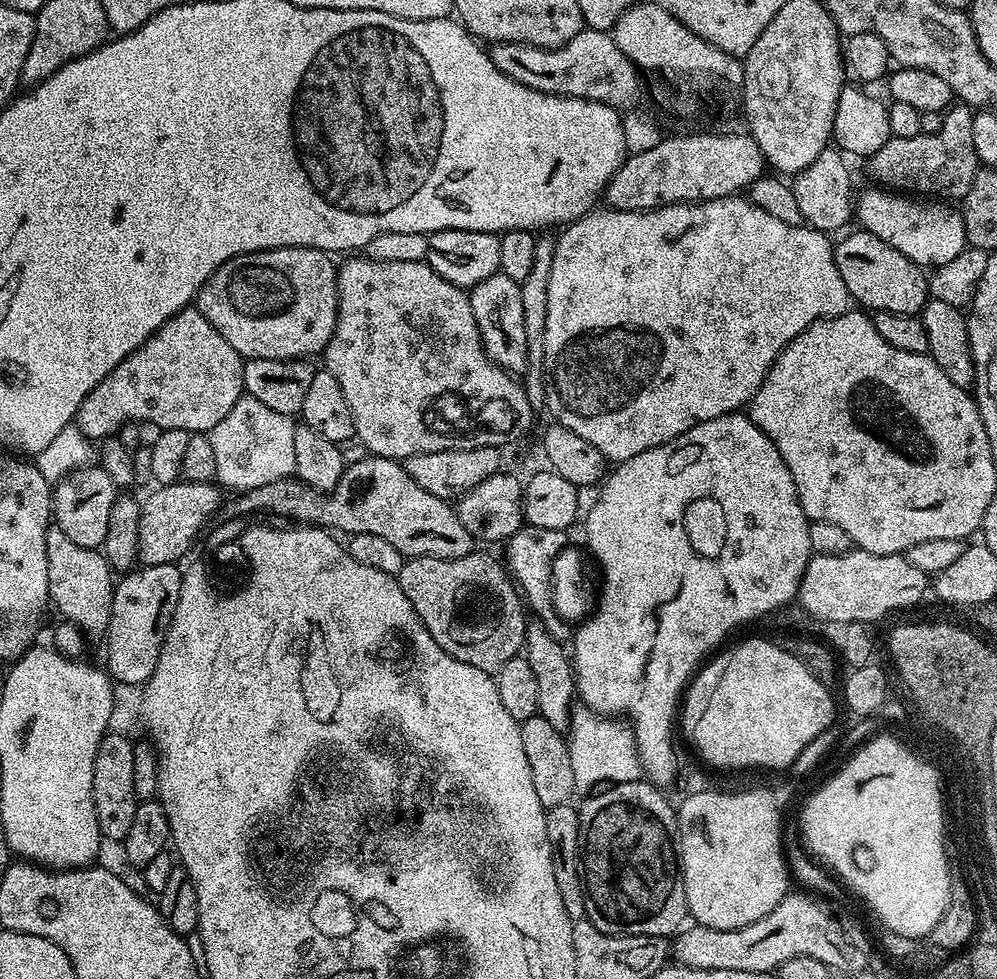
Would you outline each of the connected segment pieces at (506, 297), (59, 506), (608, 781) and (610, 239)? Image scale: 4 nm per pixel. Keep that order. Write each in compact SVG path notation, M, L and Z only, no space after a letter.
M504 272L490 274L490 278L482 278L468 292L470 310L474 310L474 322L478 326L478 334L482 338L482 346L486 354L500 368L513 374L520 374L528 367L526 354L526 322L522 318L522 290L520 281L506 278Z
M99 466L74 469L55 485L52 494L52 515L55 527L67 534L77 546L99 549L106 538L110 510L118 495L115 482Z
M583 706L573 707L566 739L577 793L588 794L597 786L611 786L641 779L642 769L636 749L636 739L631 727L623 719L594 712L591 708Z
M740 194L699 200L696 204L671 204L645 212L600 206L567 225L561 232L564 233L555 237L554 266L550 266L550 290L546 294L544 402L547 411L552 411L551 419L555 423L574 430L574 434L598 446L608 462L629 460L634 458L634 454L642 454L642 450L662 446L678 438L702 422L741 411L751 404L770 366L782 350L786 350L790 341L798 338L798 334L806 331L814 321L837 316L850 308L846 282L842 282L842 274L838 274L838 266L834 262L833 241L817 228L790 226L790 222L781 222L766 214L762 206L754 206L751 200Z

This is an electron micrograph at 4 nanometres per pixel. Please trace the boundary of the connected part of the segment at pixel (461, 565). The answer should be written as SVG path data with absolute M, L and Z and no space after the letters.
M480 550L453 560L414 556L405 559L398 571L402 594L410 598L410 606L414 606L434 642L458 662L478 666L489 674L521 655L526 631L522 597L505 565L496 560Z

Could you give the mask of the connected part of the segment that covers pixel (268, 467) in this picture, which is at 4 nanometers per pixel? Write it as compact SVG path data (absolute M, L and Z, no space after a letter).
M243 395L234 409L208 433L214 451L215 481L225 489L248 491L270 482L289 479L296 470L295 421L271 410L253 396Z

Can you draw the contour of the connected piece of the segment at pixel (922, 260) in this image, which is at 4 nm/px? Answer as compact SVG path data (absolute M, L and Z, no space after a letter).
M883 186L871 187L854 200L854 216L857 221L860 219L859 227L863 231L874 234L874 238L882 238L886 246L894 246L894 250L906 254L910 262L933 269L962 254L968 244L964 218L957 209L956 212L952 209L955 207L951 203L929 202Z

